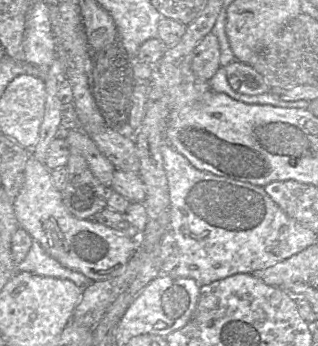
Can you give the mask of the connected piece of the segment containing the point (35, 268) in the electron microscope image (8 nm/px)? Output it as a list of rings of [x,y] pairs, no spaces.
[[[34,239],[27,256],[18,266],[16,266],[16,271],[68,279],[80,287],[85,287],[91,281],[81,272],[62,265],[59,261],[50,256],[41,244]]]

